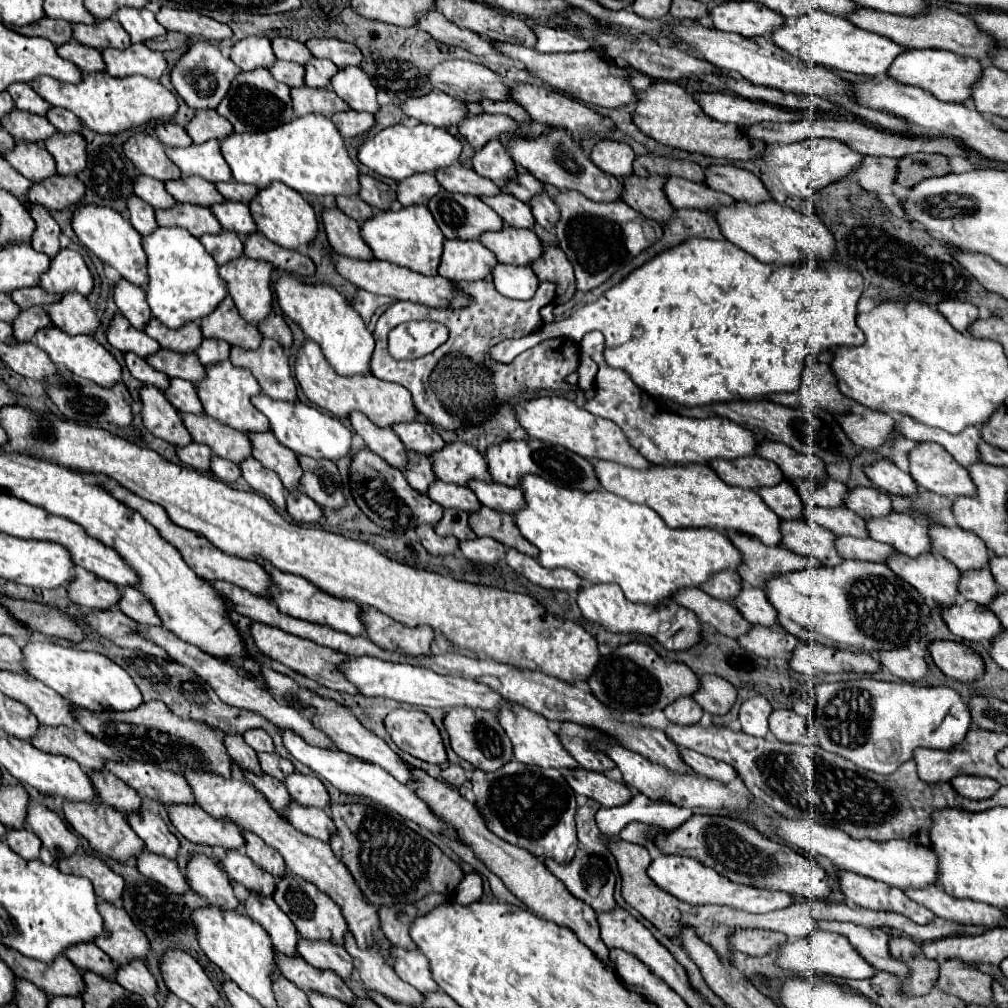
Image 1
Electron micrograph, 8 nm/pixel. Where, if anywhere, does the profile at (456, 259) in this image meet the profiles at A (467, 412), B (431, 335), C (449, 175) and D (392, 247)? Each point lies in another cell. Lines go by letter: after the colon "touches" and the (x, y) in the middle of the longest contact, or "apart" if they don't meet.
A: touches (469, 281)
B: apart
C: apart
D: touches (441, 256)

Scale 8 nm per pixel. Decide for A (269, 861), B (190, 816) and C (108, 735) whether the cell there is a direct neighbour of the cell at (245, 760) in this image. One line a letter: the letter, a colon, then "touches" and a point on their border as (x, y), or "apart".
A: apart
B: apart
C: touches (227, 750)

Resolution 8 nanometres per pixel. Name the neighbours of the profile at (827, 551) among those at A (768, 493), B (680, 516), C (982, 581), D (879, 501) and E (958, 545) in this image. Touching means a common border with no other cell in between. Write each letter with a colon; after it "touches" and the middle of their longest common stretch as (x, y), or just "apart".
A: touches (794, 519)
B: touches (781, 533)
C: apart
D: apart
E: apart

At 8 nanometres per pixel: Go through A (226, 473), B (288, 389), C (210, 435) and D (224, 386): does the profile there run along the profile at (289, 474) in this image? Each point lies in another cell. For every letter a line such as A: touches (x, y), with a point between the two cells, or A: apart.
A: apart
B: apart
C: touches (251, 445)
D: touches (259, 432)

